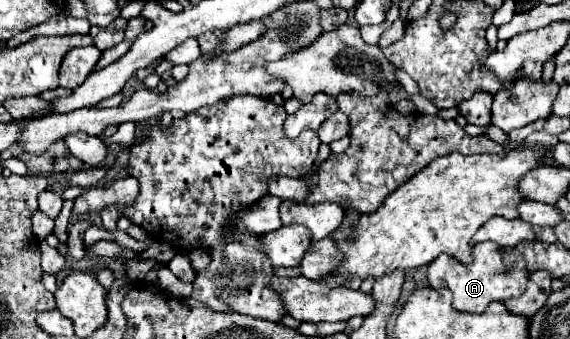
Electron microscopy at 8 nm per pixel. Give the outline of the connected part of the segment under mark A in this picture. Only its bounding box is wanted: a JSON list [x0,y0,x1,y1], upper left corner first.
[428,241,528,313]

